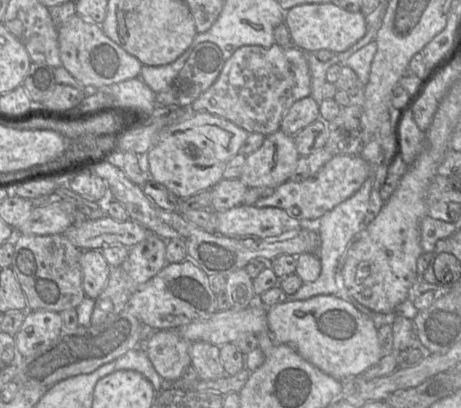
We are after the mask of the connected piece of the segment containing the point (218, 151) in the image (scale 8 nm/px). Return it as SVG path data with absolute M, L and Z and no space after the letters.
M191 112L186 119L166 126L157 135L154 145L146 153L149 176L165 185L180 199L186 199L204 190L211 190L223 179L225 165L239 153L248 135L245 129L222 117L207 112Z

